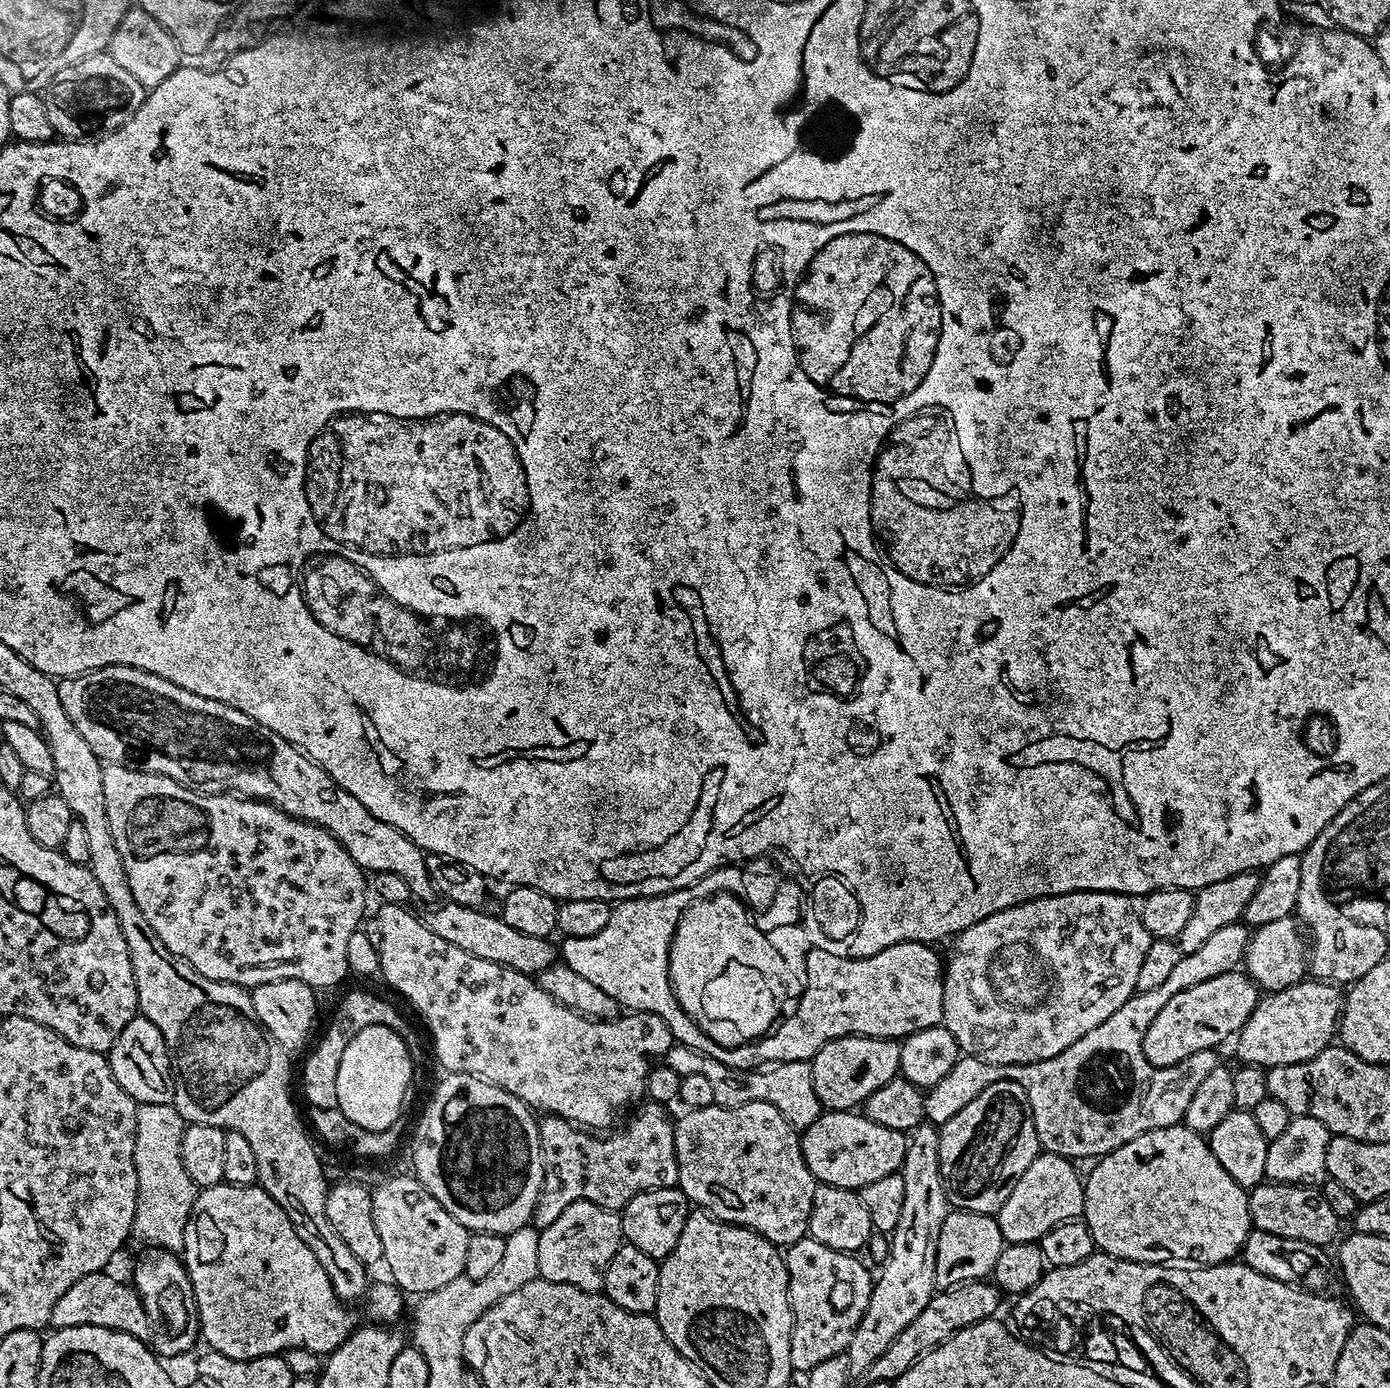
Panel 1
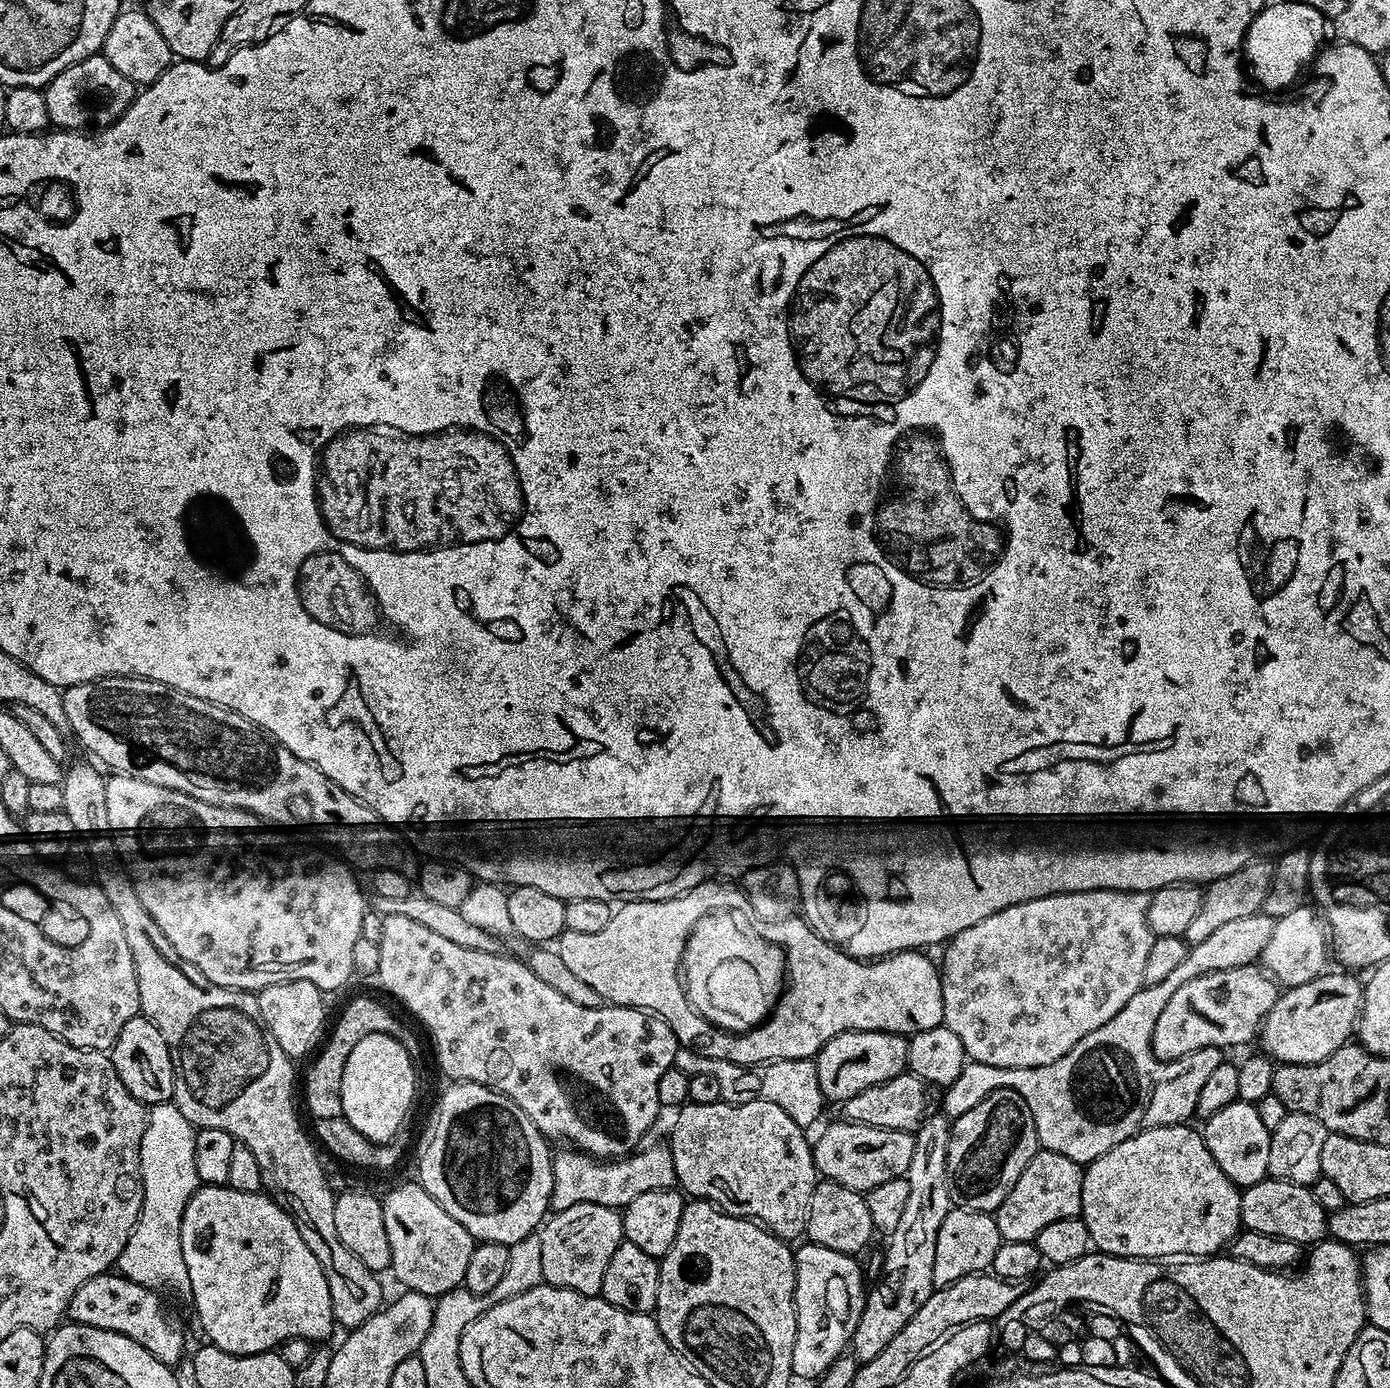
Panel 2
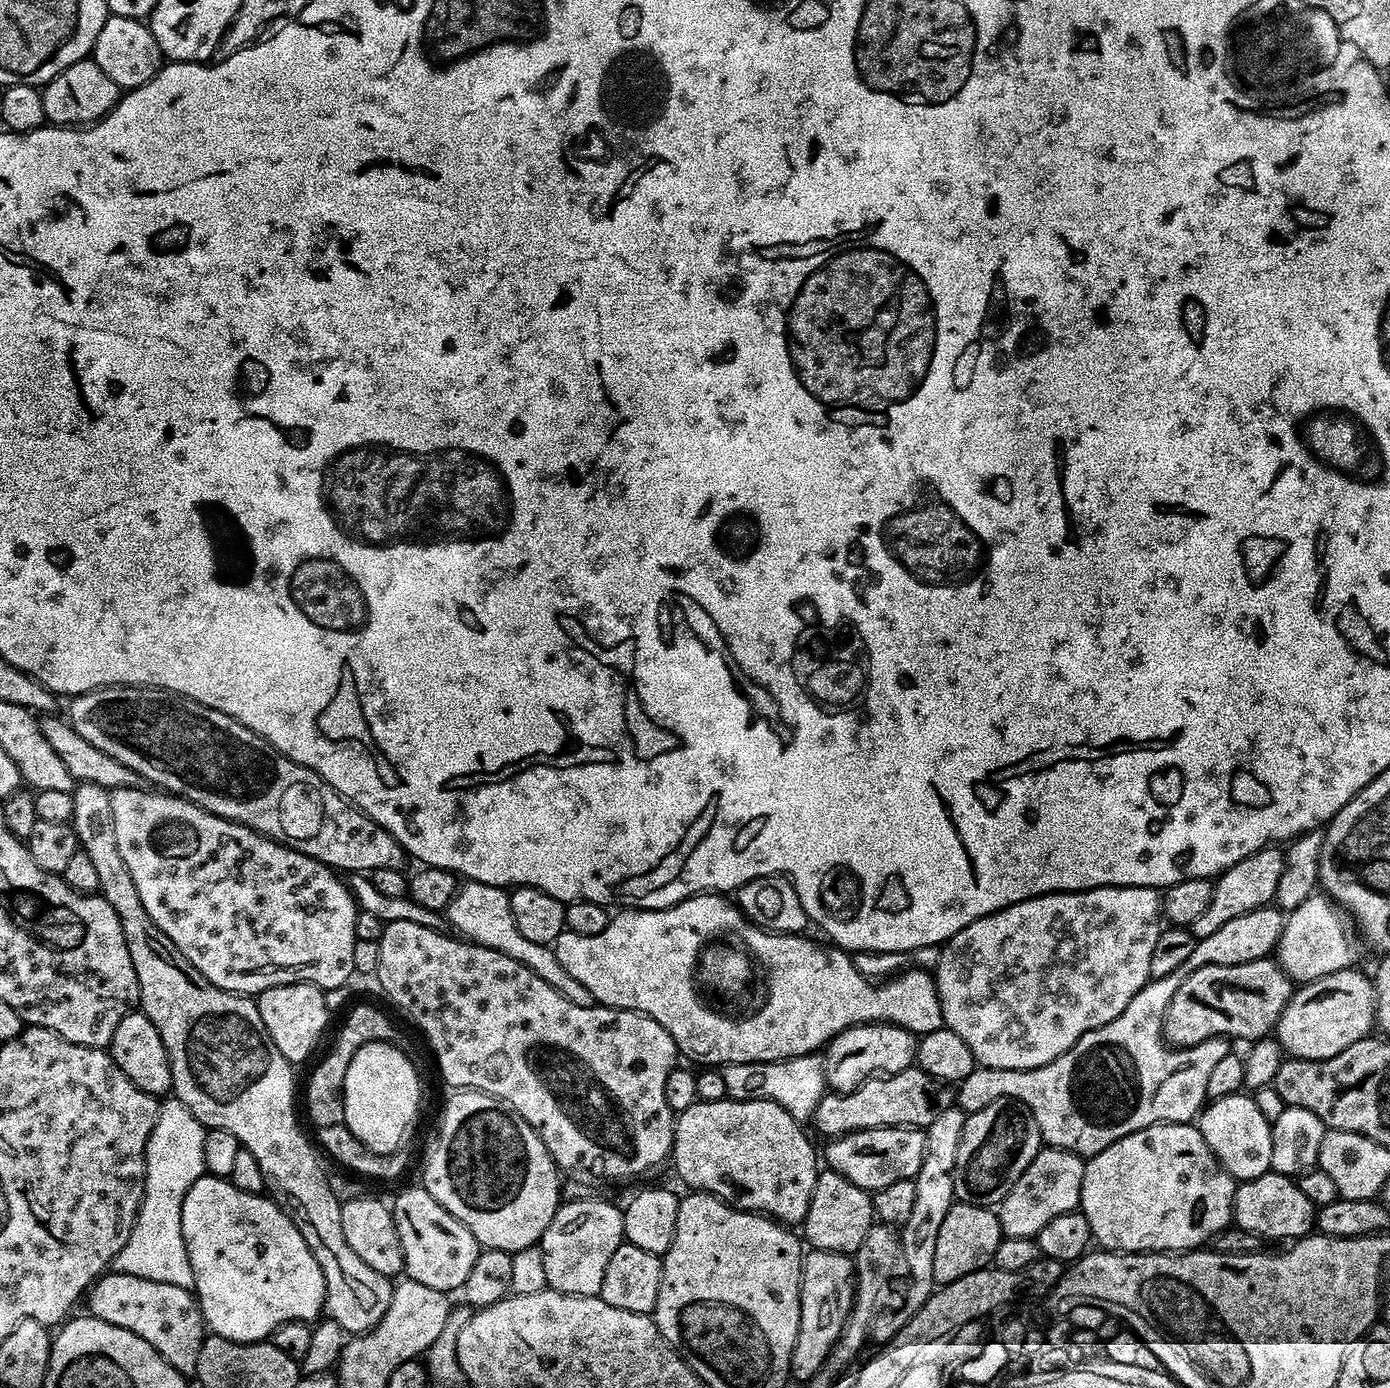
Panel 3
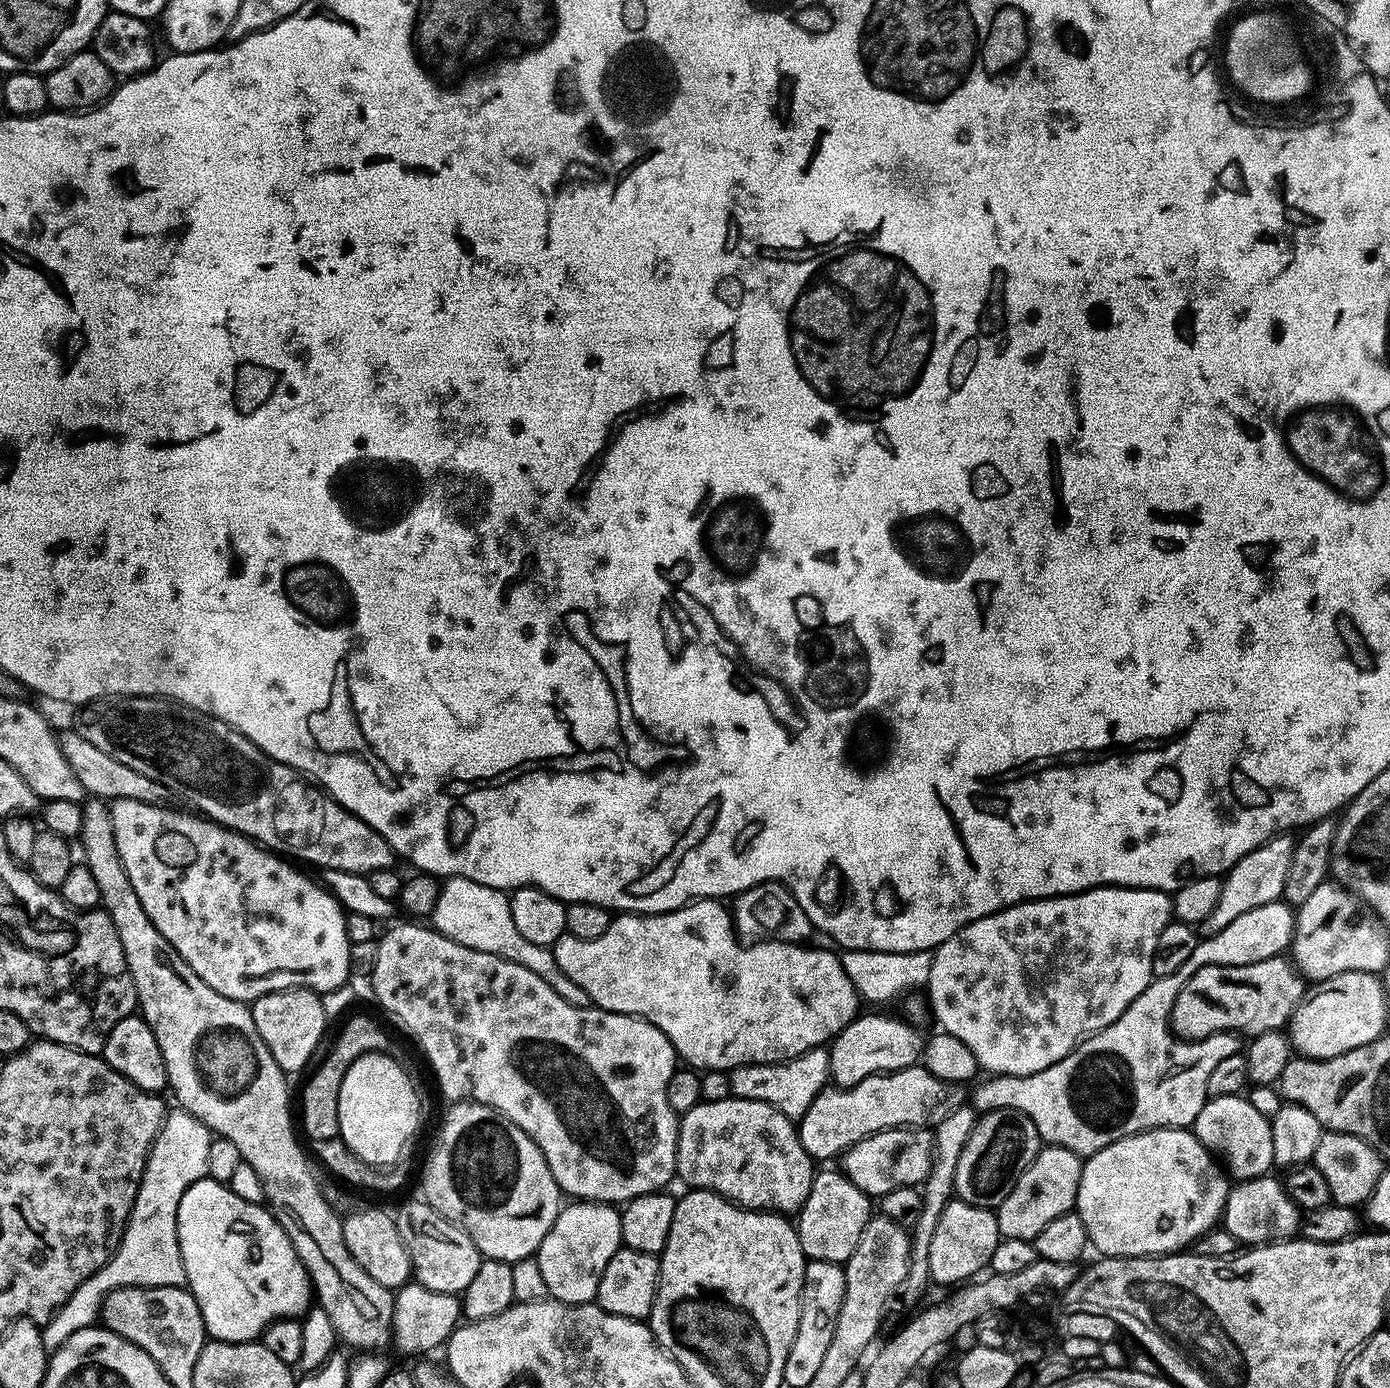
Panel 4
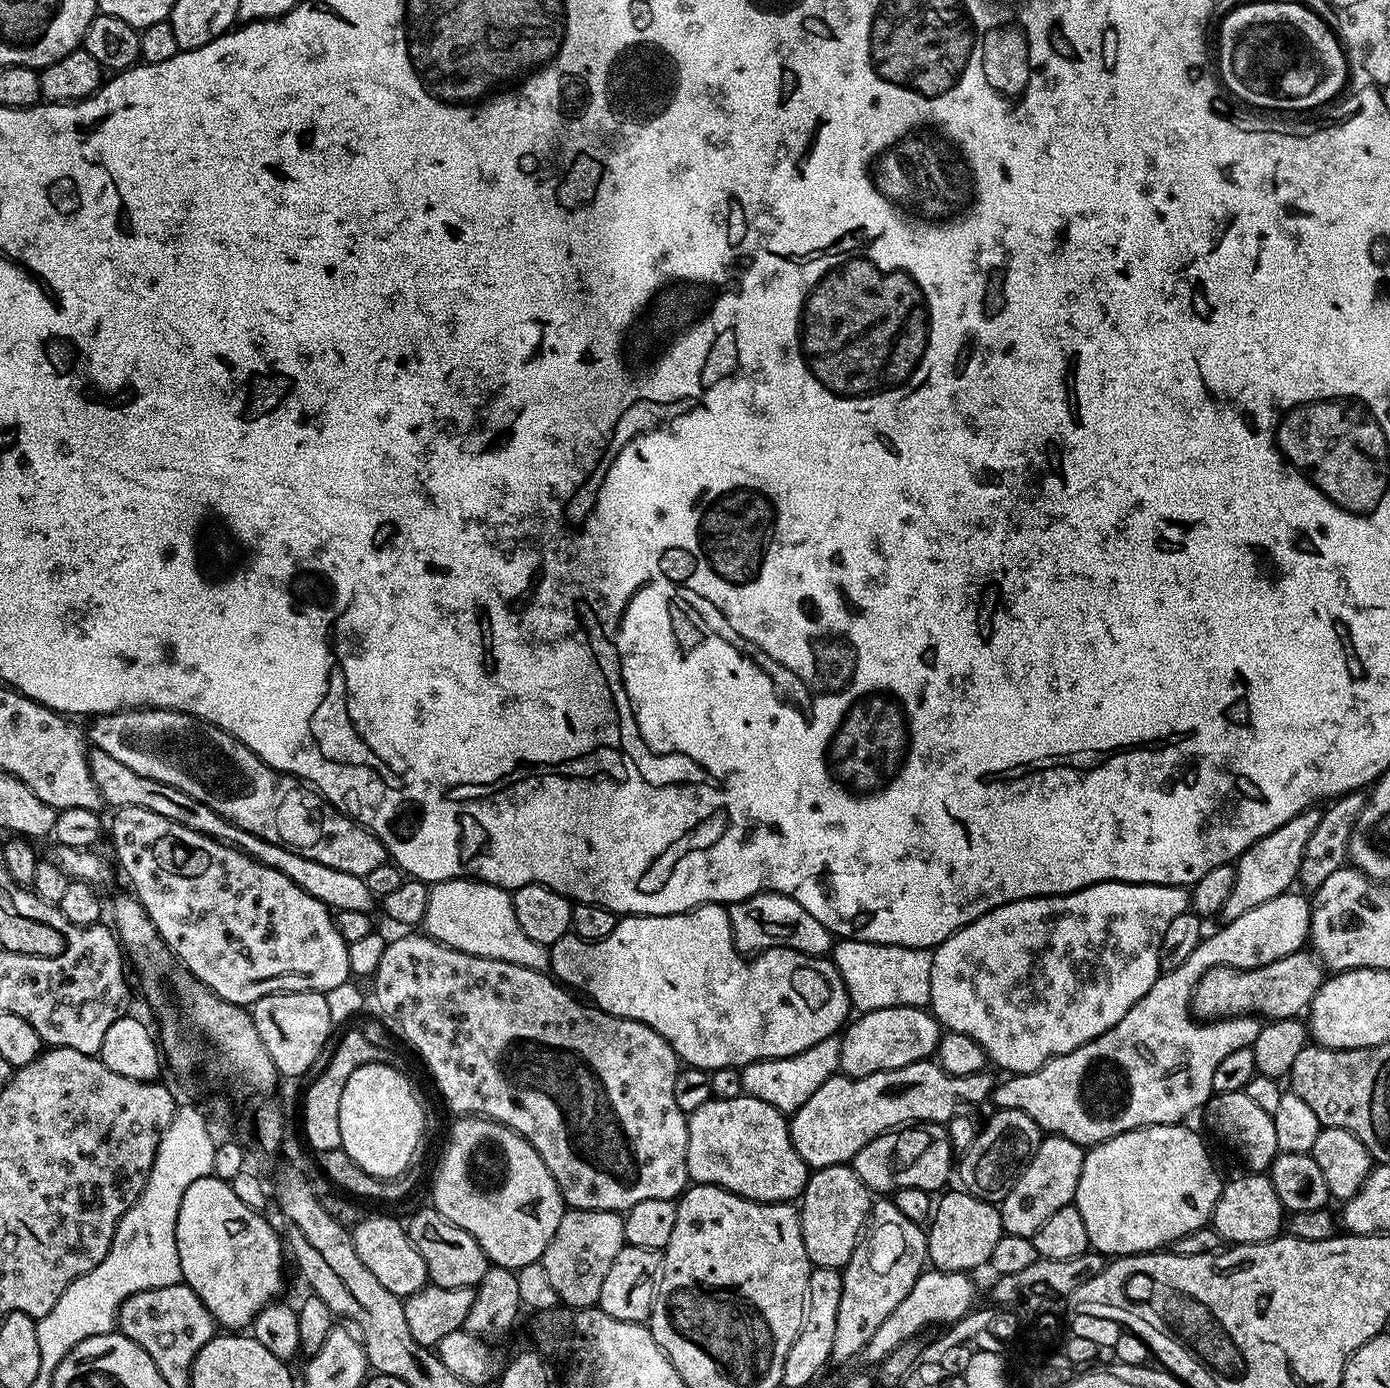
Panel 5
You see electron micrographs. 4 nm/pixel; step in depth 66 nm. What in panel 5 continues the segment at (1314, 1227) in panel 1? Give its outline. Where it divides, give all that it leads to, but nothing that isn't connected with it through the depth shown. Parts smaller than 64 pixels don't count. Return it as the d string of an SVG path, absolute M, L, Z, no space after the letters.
M1268 1174L1243 1175L1234 1177L1221 1187L1220 1197L1212 1211L1211 1227L1221 1241L1232 1246L1274 1240L1285 1227L1286 1210L1274 1190L1272 1177Z

